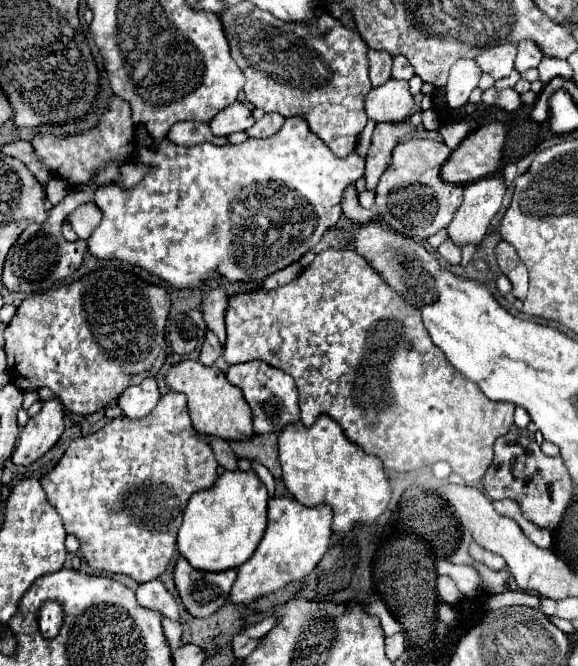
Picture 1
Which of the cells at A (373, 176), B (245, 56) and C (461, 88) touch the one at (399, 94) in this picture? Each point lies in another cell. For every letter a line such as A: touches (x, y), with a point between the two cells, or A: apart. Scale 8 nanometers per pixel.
A: touches (391, 122)
B: touches (364, 104)
C: apart

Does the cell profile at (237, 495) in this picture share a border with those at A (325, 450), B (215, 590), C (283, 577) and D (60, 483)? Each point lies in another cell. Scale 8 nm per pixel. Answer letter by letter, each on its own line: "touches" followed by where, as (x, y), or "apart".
A: apart
B: touches (202, 569)
C: touches (263, 534)
D: touches (185, 508)

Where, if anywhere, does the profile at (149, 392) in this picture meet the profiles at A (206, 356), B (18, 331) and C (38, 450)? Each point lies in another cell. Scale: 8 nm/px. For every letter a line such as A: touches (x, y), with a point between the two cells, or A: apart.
A: apart
B: touches (132, 385)
C: apart

